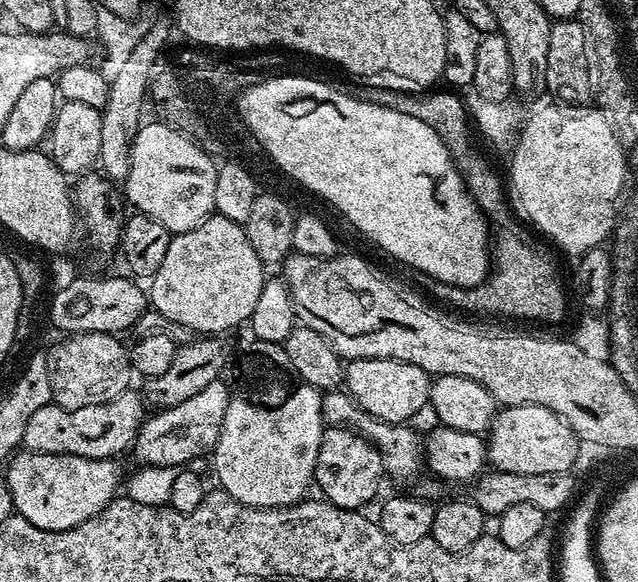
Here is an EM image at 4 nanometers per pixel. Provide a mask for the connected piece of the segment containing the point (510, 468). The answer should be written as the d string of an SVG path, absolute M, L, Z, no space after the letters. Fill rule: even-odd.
M518 404L497 410L486 435L486 446L487 462L495 470L524 474L562 473L575 468L576 454L582 449L567 421L537 404Z

